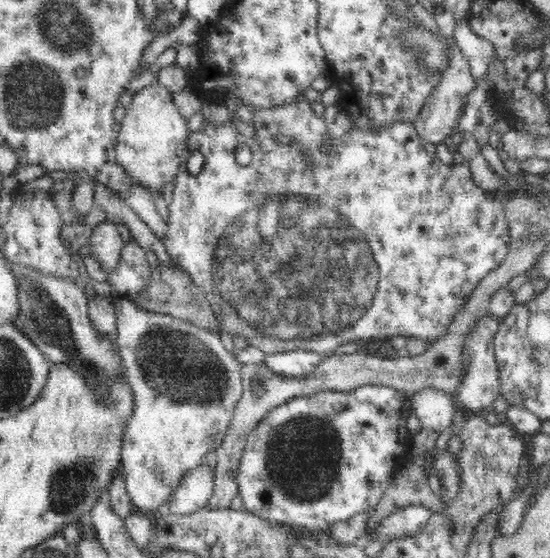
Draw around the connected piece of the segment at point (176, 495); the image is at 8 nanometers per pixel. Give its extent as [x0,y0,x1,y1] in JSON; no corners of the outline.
[166,463,214,515]

